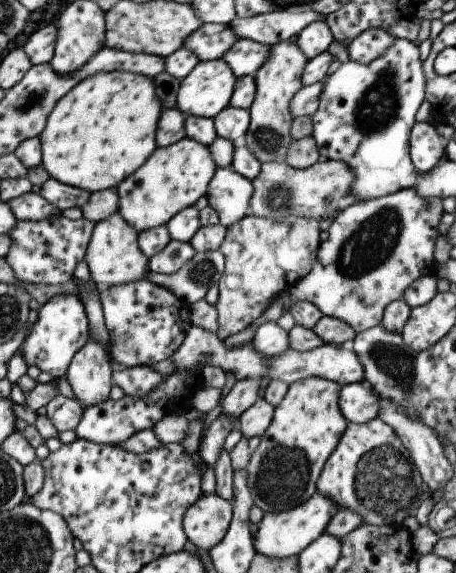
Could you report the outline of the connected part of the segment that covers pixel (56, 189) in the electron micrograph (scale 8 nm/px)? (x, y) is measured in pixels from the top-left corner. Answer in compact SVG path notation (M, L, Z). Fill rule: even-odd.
M48 178L41 186L39 194L48 203L51 203L57 211L64 211L64 209L70 209L70 207L80 208L83 203L91 194L89 191L69 186L54 178Z

